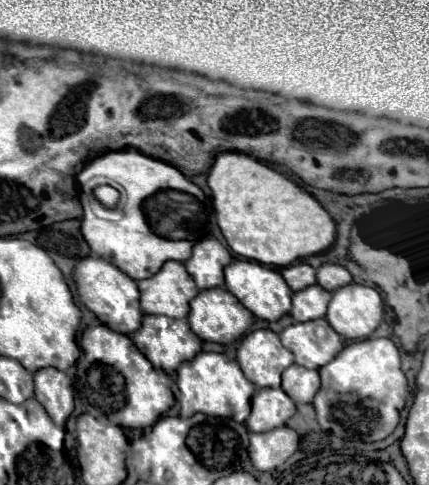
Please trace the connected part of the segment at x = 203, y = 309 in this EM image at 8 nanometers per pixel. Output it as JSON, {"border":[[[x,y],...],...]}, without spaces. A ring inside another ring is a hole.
{"border":[[[205,289],[201,291],[193,303],[191,303],[191,311],[189,311],[189,325],[193,329],[193,333],[203,339],[203,341],[215,341],[215,343],[233,343],[237,341],[241,335],[245,335],[245,331],[251,327],[253,323],[253,313],[247,311],[233,293],[229,293],[227,289]]]}

